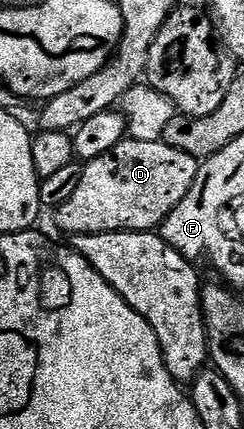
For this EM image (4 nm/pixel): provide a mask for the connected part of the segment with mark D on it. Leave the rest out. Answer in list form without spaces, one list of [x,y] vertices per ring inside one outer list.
[[[125,140],[116,143],[116,147],[112,147],[112,151],[108,151],[104,155],[100,155],[96,159],[85,162],[82,165],[82,174],[80,175],[80,184],[77,185],[75,193],[68,198],[65,203],[60,203],[60,207],[53,210],[52,217],[54,221],[69,235],[77,235],[79,233],[148,233],[157,230],[165,221],[168,214],[178,206],[180,199],[184,199],[184,195],[188,195],[188,191],[192,187],[192,183],[198,174],[199,158],[192,155],[184,155],[184,151],[176,151],[176,147],[168,147],[165,141],[153,141],[152,143],[144,143],[143,141]]]

